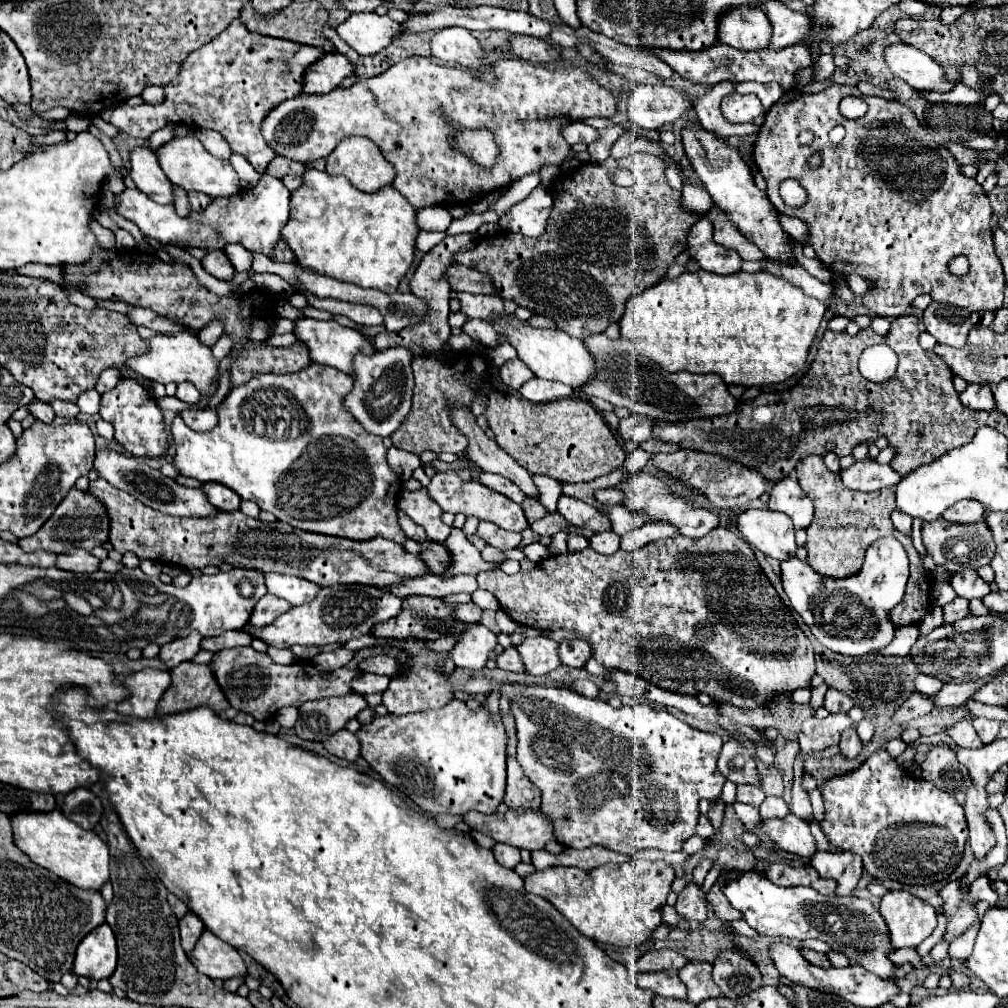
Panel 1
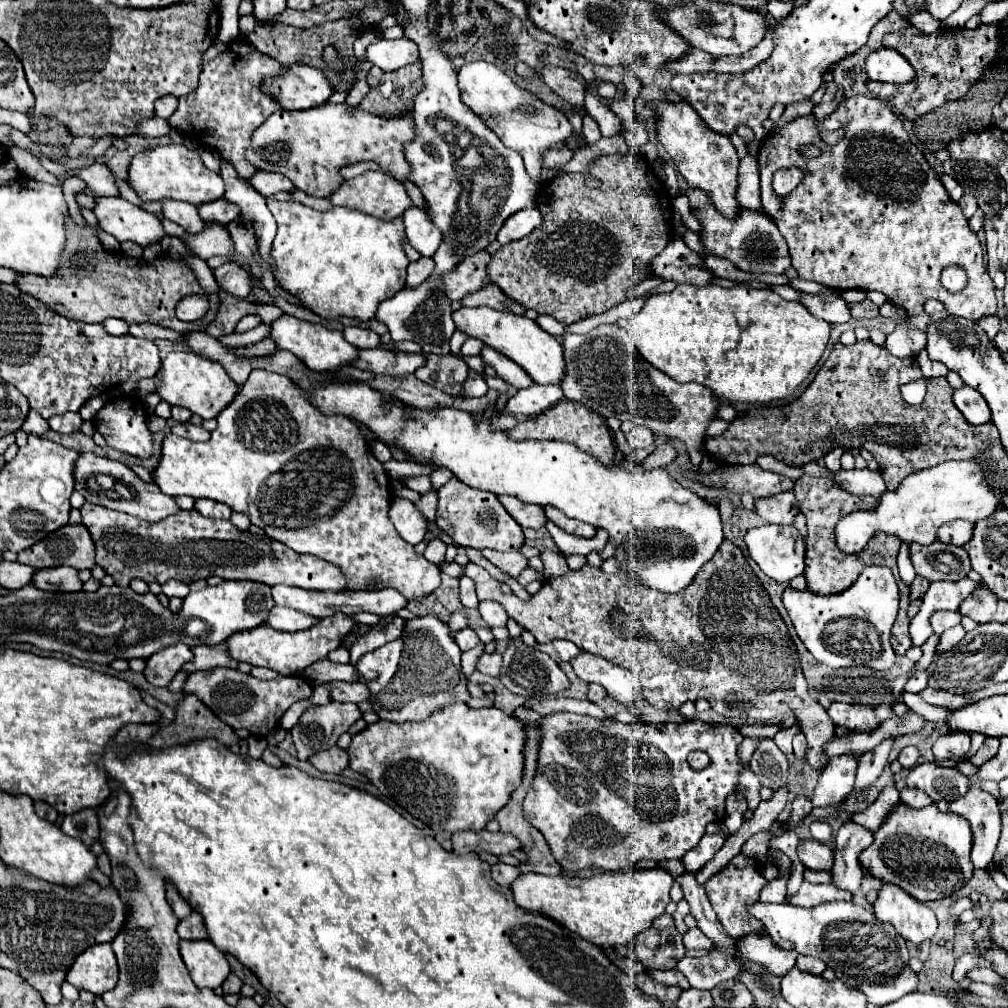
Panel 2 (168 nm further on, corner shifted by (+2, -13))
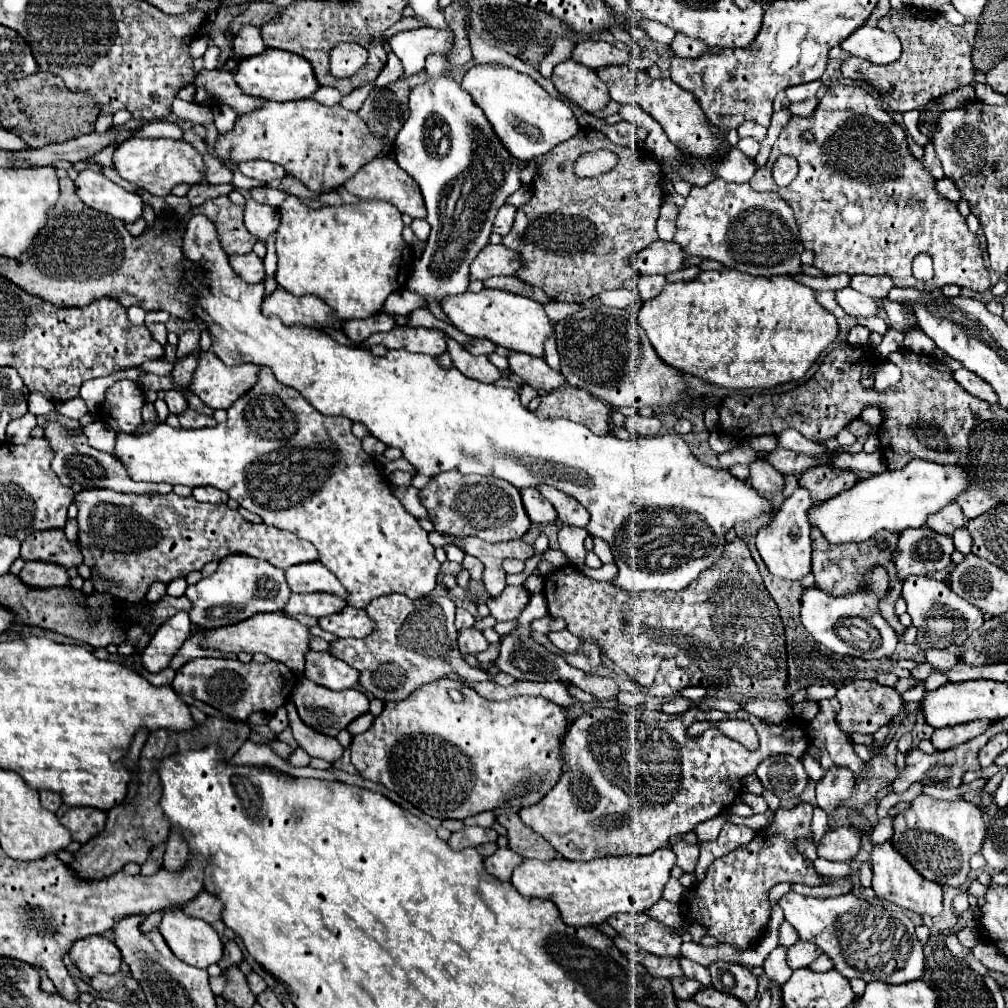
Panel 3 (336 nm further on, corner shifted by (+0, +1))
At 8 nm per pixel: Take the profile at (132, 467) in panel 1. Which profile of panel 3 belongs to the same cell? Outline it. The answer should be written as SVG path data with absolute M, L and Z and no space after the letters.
M49 422L45 426L45 436L49 444L55 448L55 458L51 462L55 474L59 480L69 486L75 492L87 490L87 488L109 488L115 492L125 492L125 494L169 494L173 490L171 484L151 484L151 482L135 482L125 466L107 452L99 452L89 446L85 434L65 434L65 426L59 422Z

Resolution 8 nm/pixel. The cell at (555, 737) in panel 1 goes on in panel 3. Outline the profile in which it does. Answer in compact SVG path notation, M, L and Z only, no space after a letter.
M597 706L597 708L589 708L589 710L583 710L581 716L575 718L575 722L569 726L565 738L563 738L563 748L561 748L561 756L563 756L563 768L561 768L561 776L557 780L557 784L537 802L537 804L531 804L531 806L525 806L519 810L519 816L521 820L533 828L535 832L543 834L545 840L567 860L595 860L595 858L603 858L603 856L619 856L619 854L651 854L659 848L663 848L667 844L667 840L671 836L681 836L681 834L687 834L691 832L699 822L705 822L709 818L715 818L719 816L727 806L731 806L735 802L735 798L741 794L741 782L745 776L753 774L759 760L763 760L763 756L771 756L771 754L791 754L795 758L801 758L803 752L805 752L805 724L803 720L799 720L797 716L793 716L791 720L787 722L781 722L781 724L767 724L755 716L751 716L749 712L737 712L733 714L733 718L743 718L743 720L749 720L755 728L757 728L757 736L759 736L759 748L757 750L749 750L745 748L743 744L739 744L737 740L731 740L727 738L725 734L721 734L717 728L709 728L705 730L703 734L699 736L689 736L687 734L687 728L693 724L693 722L701 722L701 720L707 720L707 722L717 722L717 720L725 720L729 718L727 712L721 712L721 710L699 710L699 708L689 708L687 712L683 714L663 714L663 712L657 712L657 710L629 710L629 712L623 712L623 710L609 710L609 708L603 708L603 706Z

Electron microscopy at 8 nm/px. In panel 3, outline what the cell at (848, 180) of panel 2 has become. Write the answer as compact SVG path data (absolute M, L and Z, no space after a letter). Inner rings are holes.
M831 86L821 98L813 116L793 116L789 120L773 144L767 164L755 172L749 184L757 192L777 192L793 208L801 242L805 250L813 250L813 266L827 276L839 272L869 276L887 274L897 288L917 288L931 292L945 284L957 284L959 288L983 294L991 290L993 284L981 258L979 238L977 234L969 232L965 218L957 210L957 204L939 194L935 182L937 180L929 170L923 168L921 160L915 160L909 150L905 130L889 116L881 102L877 102L861 86ZM803 130L811 130L815 134L813 144L799 140ZM781 154L791 154L799 160L799 174L785 188L773 184L771 176L771 166ZM921 252L929 254L935 266L935 276L927 284L915 282L911 274L911 262Z

